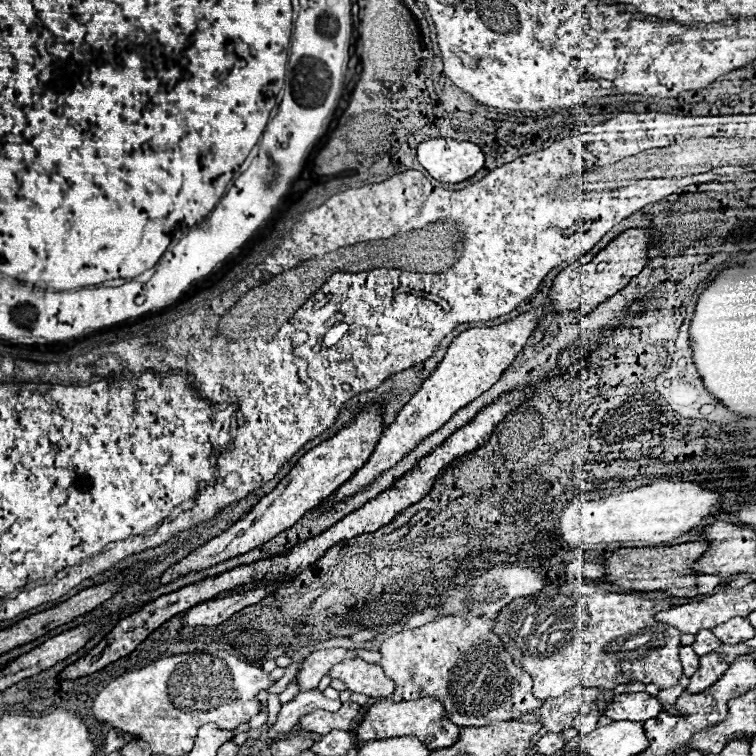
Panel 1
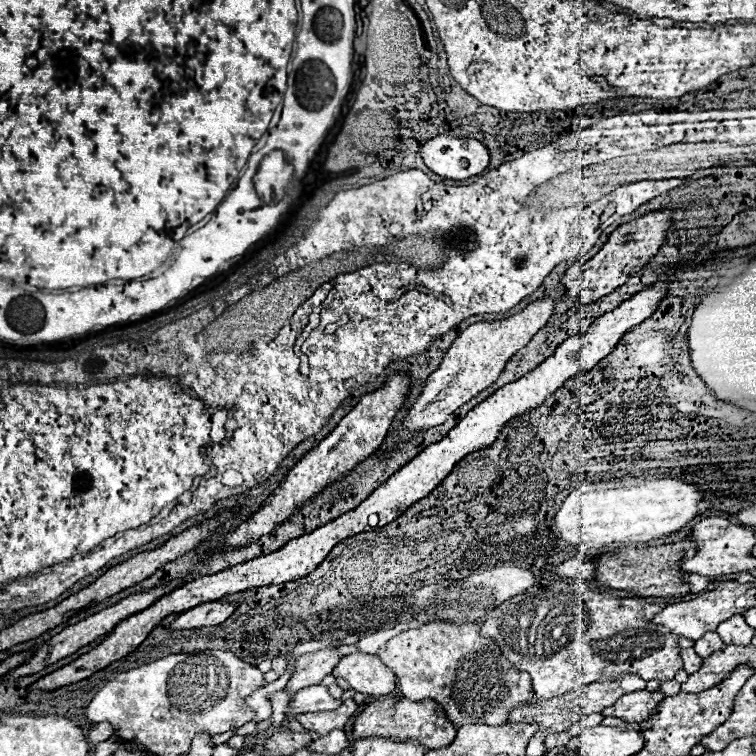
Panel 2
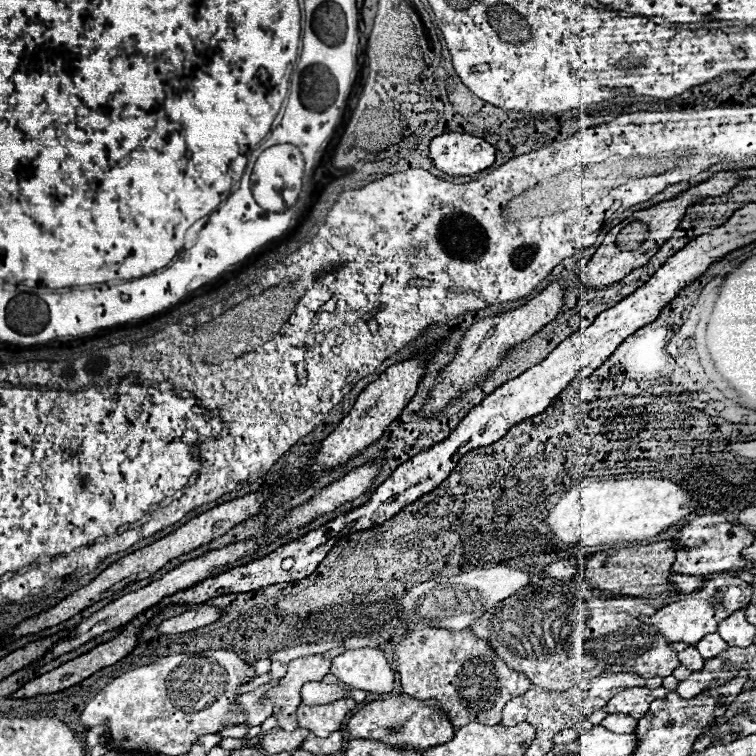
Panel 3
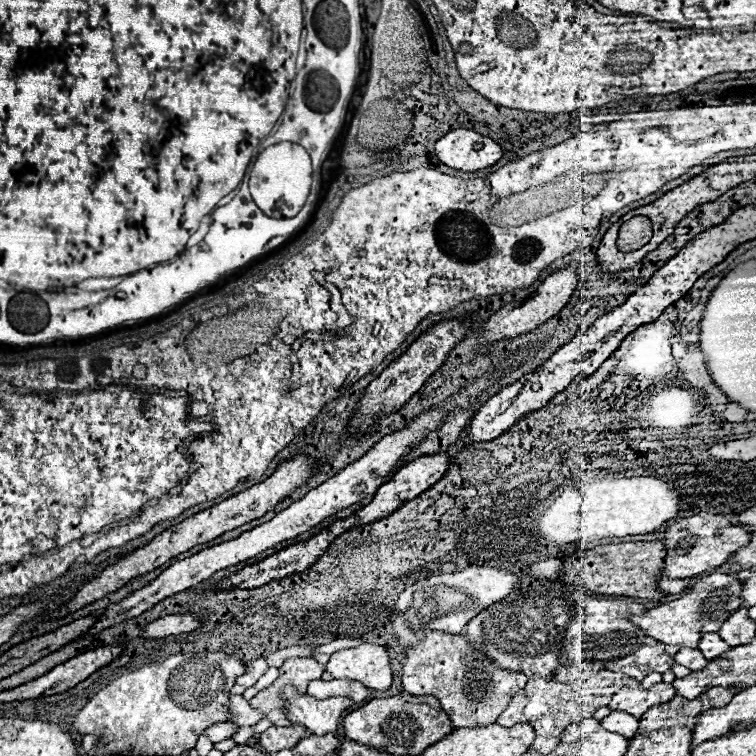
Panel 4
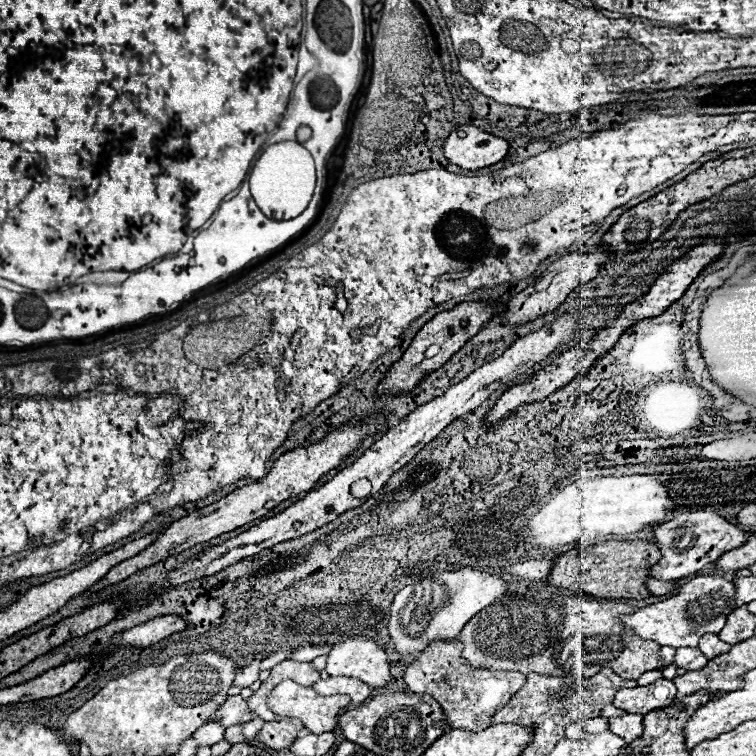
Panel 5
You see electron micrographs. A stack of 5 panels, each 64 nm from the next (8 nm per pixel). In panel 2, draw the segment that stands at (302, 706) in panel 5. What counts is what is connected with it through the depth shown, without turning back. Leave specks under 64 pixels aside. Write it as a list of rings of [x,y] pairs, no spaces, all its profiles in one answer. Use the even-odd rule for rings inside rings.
[[[346,700],[342,702],[336,710],[322,710],[322,712],[304,712],[300,716],[296,716],[296,720],[310,732],[316,732],[320,736],[328,734],[330,730],[344,730],[344,726],[348,724],[348,720],[354,716],[358,704],[354,700]]]

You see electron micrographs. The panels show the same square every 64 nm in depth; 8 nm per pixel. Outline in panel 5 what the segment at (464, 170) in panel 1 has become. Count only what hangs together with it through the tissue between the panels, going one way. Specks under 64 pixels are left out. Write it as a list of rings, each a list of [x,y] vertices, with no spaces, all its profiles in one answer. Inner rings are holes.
[[[464,124],[446,138],[444,156],[460,168],[478,170],[500,162],[508,154],[508,148],[510,144],[504,138],[484,132],[478,126]]]

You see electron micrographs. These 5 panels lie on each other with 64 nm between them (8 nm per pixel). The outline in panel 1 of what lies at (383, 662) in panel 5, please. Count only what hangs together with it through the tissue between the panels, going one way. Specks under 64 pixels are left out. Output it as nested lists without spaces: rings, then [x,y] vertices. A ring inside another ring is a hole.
[[[348,658],[330,670],[332,678],[344,680],[350,692],[360,692],[370,698],[390,696],[396,684],[384,674],[380,664],[364,662],[362,658]]]

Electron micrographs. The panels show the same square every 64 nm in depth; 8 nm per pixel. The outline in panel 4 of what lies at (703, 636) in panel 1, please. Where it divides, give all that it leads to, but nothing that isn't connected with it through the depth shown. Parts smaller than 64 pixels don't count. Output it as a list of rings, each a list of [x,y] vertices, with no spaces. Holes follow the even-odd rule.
[[[712,632],[712,634],[704,634],[704,638],[700,638],[698,650],[704,654],[704,658],[712,660],[712,658],[718,658],[720,654],[728,652],[730,646],[716,632]]]

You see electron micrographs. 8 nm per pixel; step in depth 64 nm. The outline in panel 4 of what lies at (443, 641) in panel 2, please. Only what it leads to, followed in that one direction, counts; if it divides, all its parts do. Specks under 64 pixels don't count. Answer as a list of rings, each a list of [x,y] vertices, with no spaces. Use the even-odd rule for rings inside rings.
[[[428,632],[426,640],[406,652],[402,668],[402,684],[410,694],[432,694],[440,700],[454,728],[490,726],[504,712],[512,696],[528,684],[528,676],[502,670],[482,654],[470,654],[470,644],[464,636],[444,632]]]

